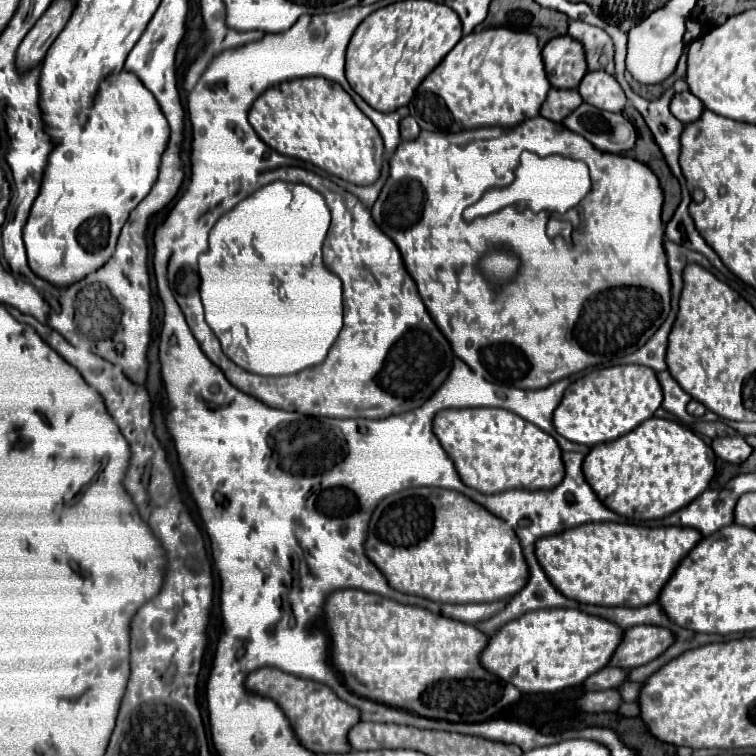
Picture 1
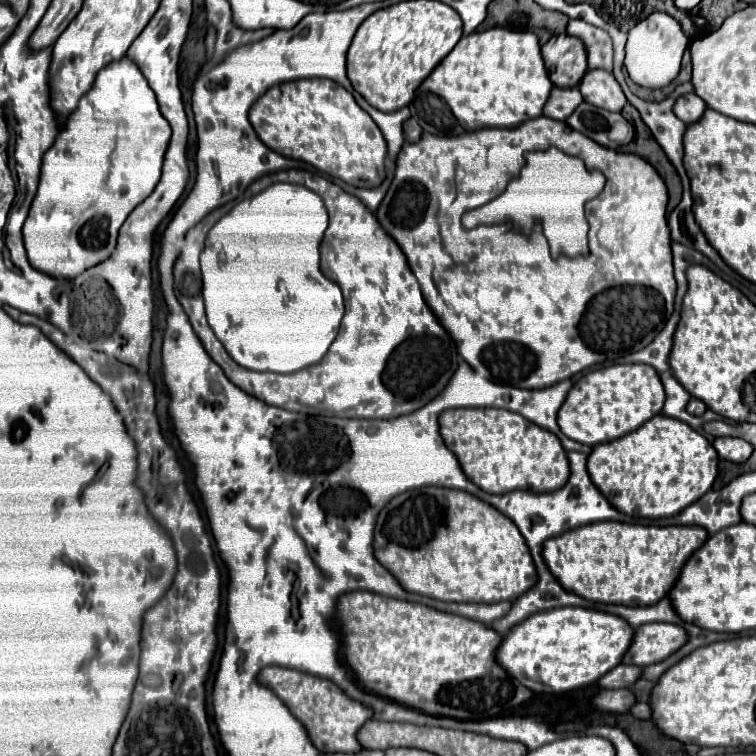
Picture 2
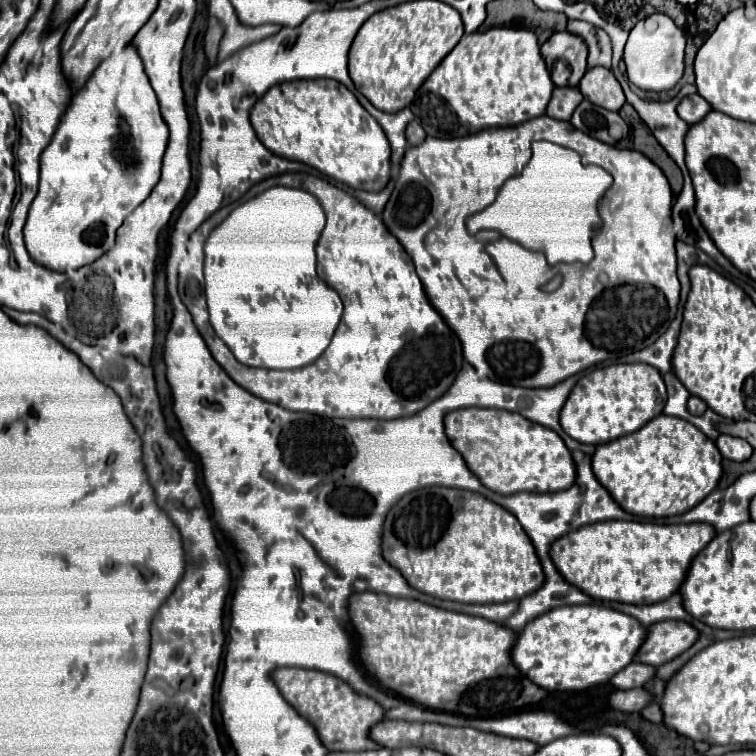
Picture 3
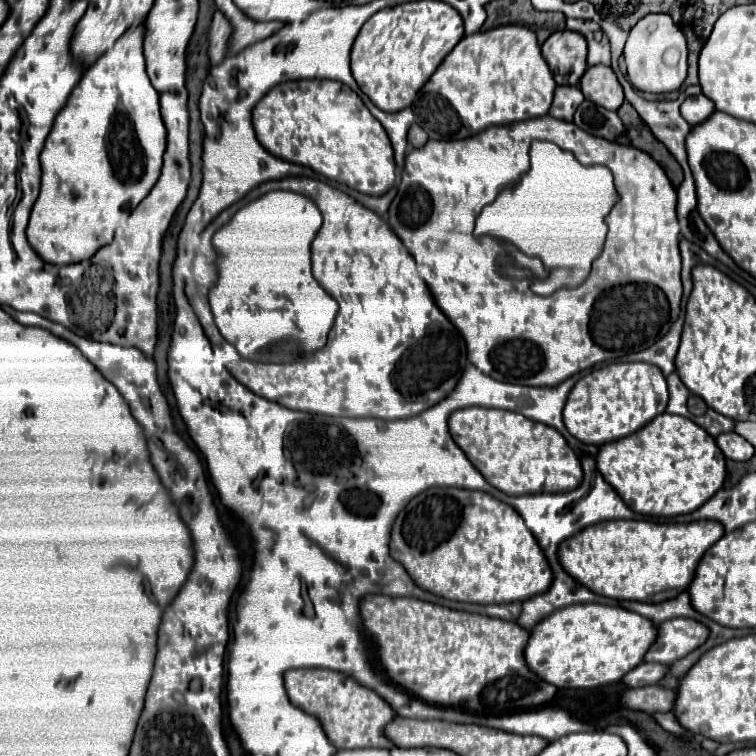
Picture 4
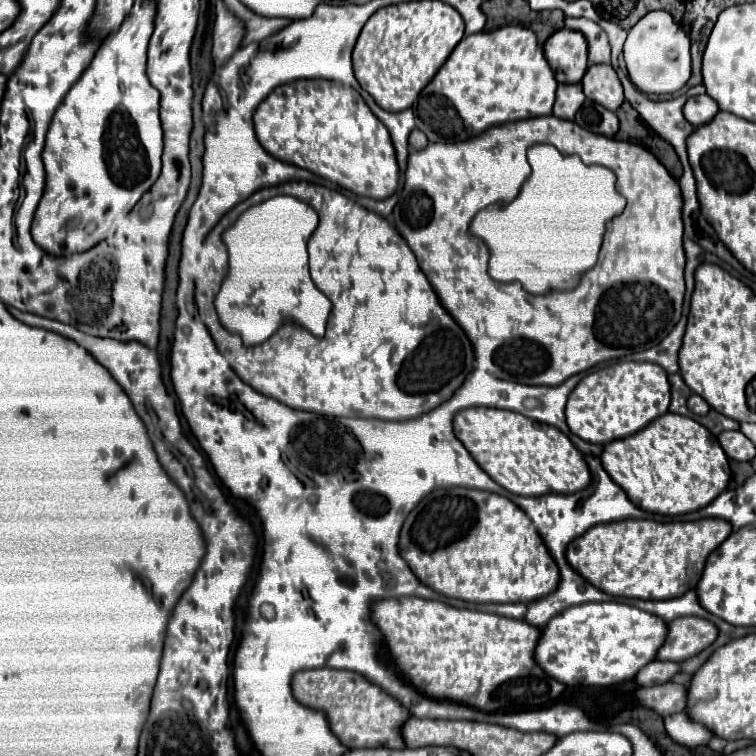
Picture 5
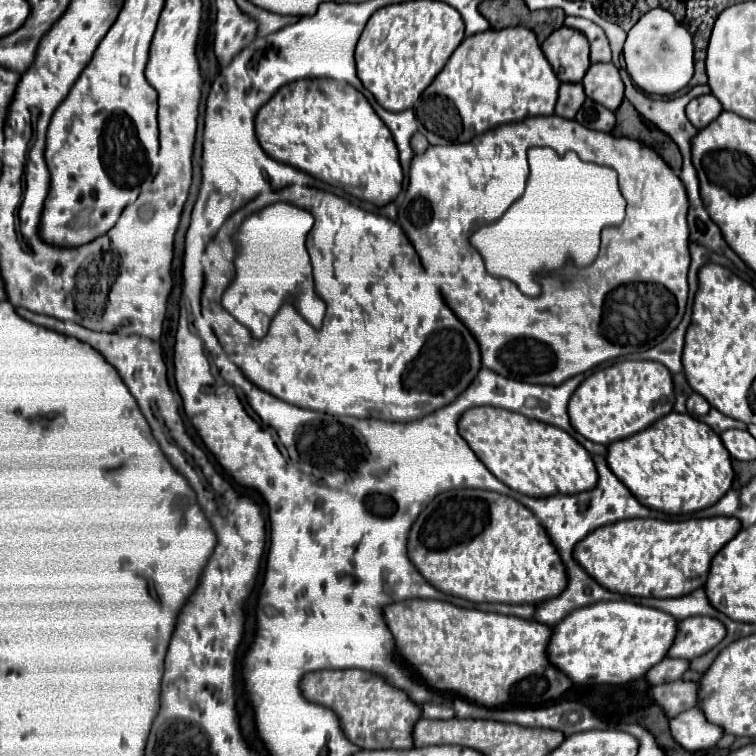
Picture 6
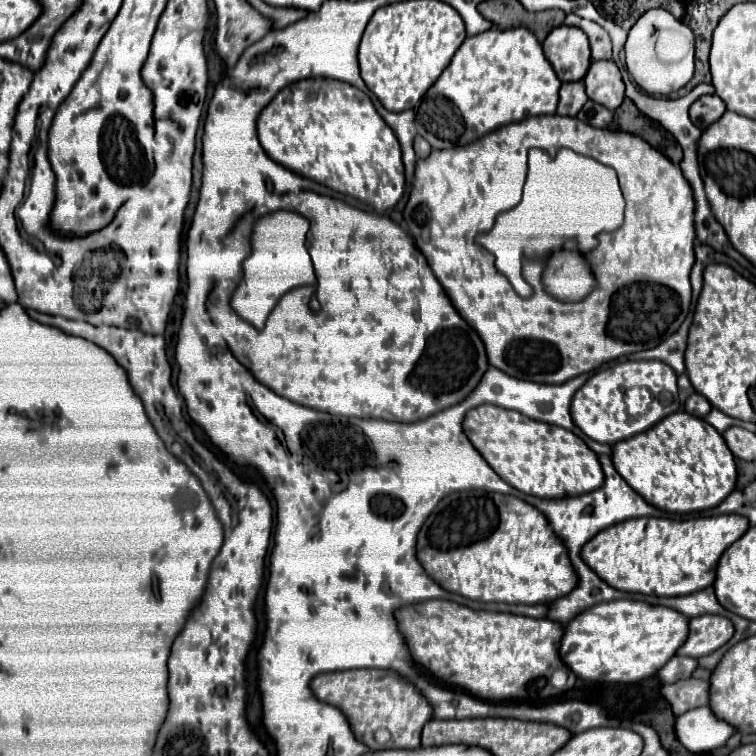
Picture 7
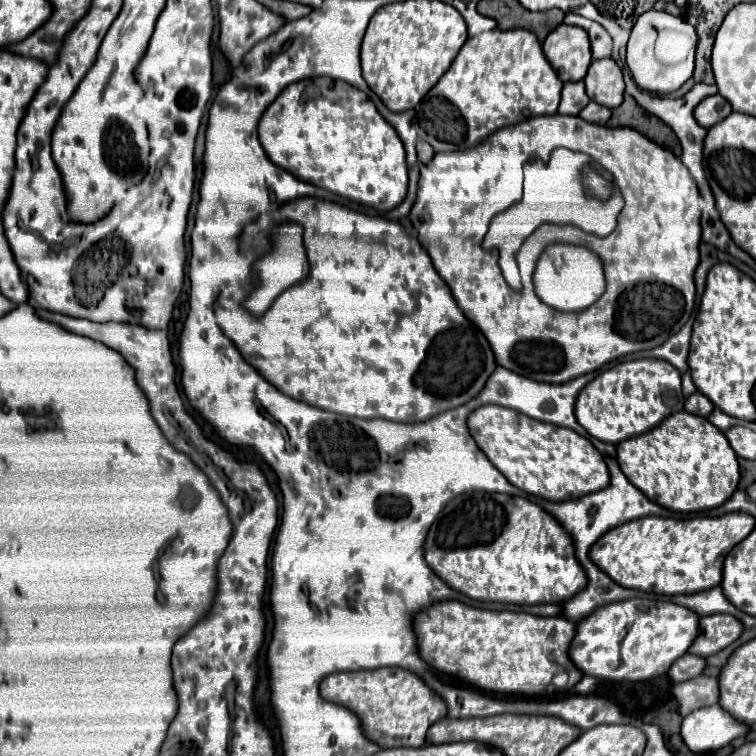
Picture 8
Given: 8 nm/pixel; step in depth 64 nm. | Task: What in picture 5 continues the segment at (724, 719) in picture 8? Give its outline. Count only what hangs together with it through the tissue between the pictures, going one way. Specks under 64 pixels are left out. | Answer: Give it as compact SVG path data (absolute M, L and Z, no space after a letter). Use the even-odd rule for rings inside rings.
M684 712L680 714L672 714L672 716L666 716L664 718L664 728L666 732L680 744L686 744L686 746L698 746L698 744L706 744L712 734L708 732L708 728L692 722L686 718Z

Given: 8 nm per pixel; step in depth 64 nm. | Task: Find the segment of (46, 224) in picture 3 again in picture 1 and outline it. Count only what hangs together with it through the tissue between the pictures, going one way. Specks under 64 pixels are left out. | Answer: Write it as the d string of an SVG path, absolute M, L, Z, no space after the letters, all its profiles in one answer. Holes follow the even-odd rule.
M120 72L120 80L96 96L96 108L88 112L88 124L80 138L64 142L50 152L44 172L40 196L36 198L28 224L24 228L24 244L30 270L52 286L70 286L96 272L114 254L118 234L130 212L144 200L156 182L160 156L168 144L170 128L158 108L152 92L130 72Z

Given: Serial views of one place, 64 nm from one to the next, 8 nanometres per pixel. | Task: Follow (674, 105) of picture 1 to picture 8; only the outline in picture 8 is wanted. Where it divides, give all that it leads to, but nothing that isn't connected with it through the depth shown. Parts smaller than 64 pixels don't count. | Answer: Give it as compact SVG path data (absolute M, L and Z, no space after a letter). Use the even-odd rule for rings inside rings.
M720 94L716 96L706 96L694 110L694 118L702 128L712 128L714 124L718 124L720 120L724 120L724 116L728 116L732 112L728 100L724 100Z

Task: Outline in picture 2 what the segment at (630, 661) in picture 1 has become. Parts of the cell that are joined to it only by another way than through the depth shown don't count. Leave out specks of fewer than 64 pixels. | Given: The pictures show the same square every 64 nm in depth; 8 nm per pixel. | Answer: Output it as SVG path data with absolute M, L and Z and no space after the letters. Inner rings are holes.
M644 624L634 630L630 648L626 650L622 664L648 666L664 660L686 642L686 632L674 624Z

